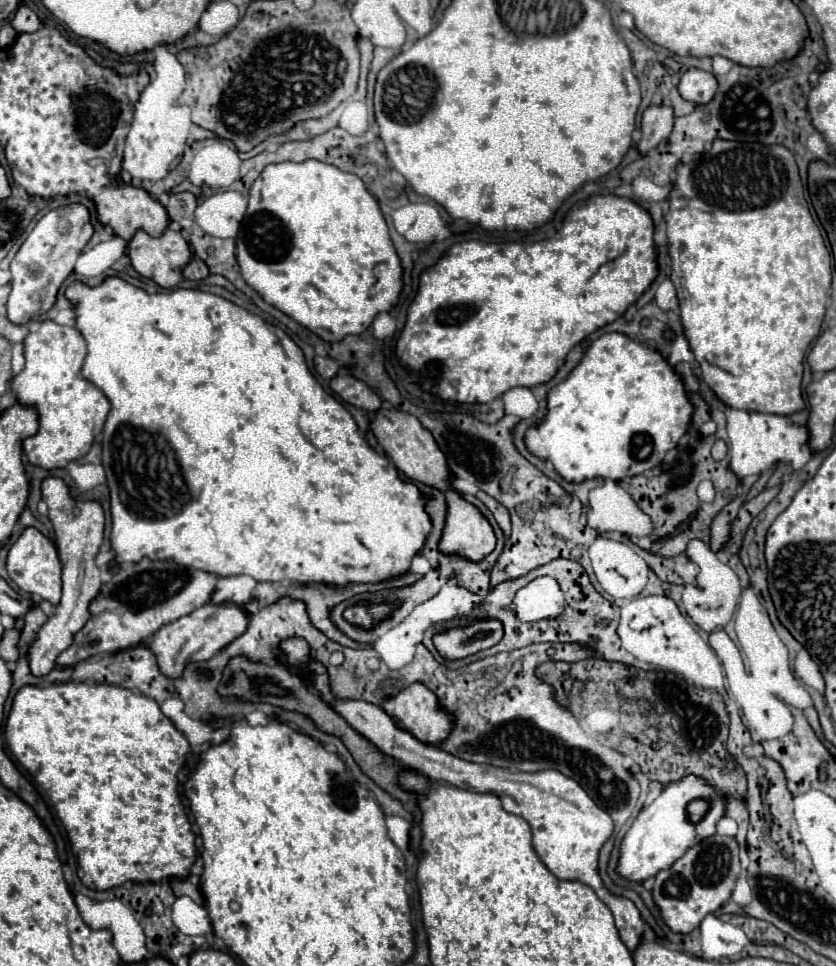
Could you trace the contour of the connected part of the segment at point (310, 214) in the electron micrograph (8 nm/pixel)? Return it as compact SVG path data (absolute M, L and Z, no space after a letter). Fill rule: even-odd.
M304 161L304 163L278 163L278 165L268 165L260 177L254 181L252 189L250 189L250 197L248 197L248 213L242 219L242 227L240 233L236 237L236 249L238 249L238 265L240 265L240 273L244 277L244 281L256 289L262 299L270 305L274 305L276 309L280 309L282 313L286 313L288 317L292 317L294 321L298 321L300 325L304 325L306 329L310 329L312 333L316 333L320 339L324 339L326 343L338 343L342 341L346 335L360 335L364 333L374 317L378 313L386 313L390 311L396 303L398 303L398 295L402 291L402 265L400 265L400 257L390 241L388 235L388 225L386 219L380 211L380 205L376 201L376 197L366 189L366 185L362 183L360 177L356 177L354 173L344 173L334 165L328 163L320 163L320 161Z

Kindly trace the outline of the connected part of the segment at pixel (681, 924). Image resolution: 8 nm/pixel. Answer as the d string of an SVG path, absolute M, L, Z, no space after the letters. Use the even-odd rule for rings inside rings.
M712 835L698 845L690 847L684 857L680 857L670 869L664 869L656 875L652 887L654 901L660 907L664 923L676 933L690 933L696 929L708 913L718 911L732 895L734 883L740 873L738 841L726 835Z

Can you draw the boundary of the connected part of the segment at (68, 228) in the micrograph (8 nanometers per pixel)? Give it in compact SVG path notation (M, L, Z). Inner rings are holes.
M68 205L58 207L50 213L46 213L36 227L30 231L18 253L14 255L10 263L12 273L12 291L8 295L8 321L14 325L24 325L34 317L44 315L50 311L56 303L58 289L66 281L66 277L74 271L74 263L84 249L84 245L90 241L94 229L90 225L90 213L82 205Z

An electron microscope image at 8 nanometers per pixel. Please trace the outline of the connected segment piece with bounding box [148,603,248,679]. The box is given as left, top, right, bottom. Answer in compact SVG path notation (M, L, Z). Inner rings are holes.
M226 603L222 605L204 605L202 609L196 609L194 613L180 617L178 621L172 621L170 625L164 625L148 643L148 649L156 655L158 667L166 677L180 677L190 663L206 661L210 659L216 651L226 647L232 639L242 635L248 627L248 617L242 607L228 607Z

